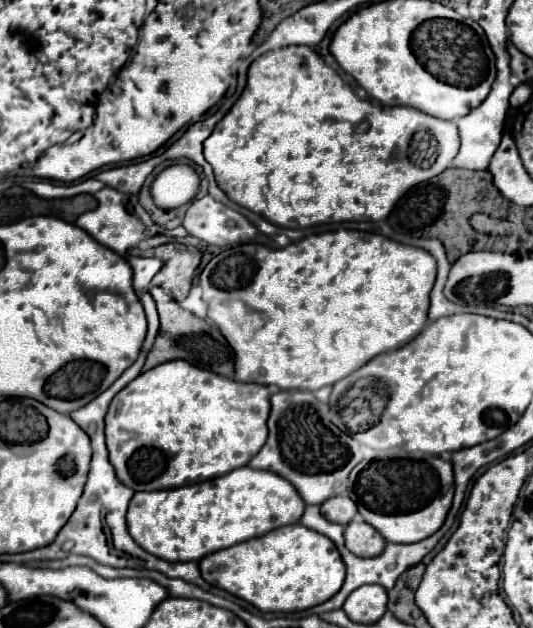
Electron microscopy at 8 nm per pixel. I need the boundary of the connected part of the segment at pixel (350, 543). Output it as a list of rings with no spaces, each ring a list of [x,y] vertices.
[[[351,521],[345,527],[345,543],[353,555],[369,557],[365,553],[381,553],[385,547],[385,539],[365,521]]]

